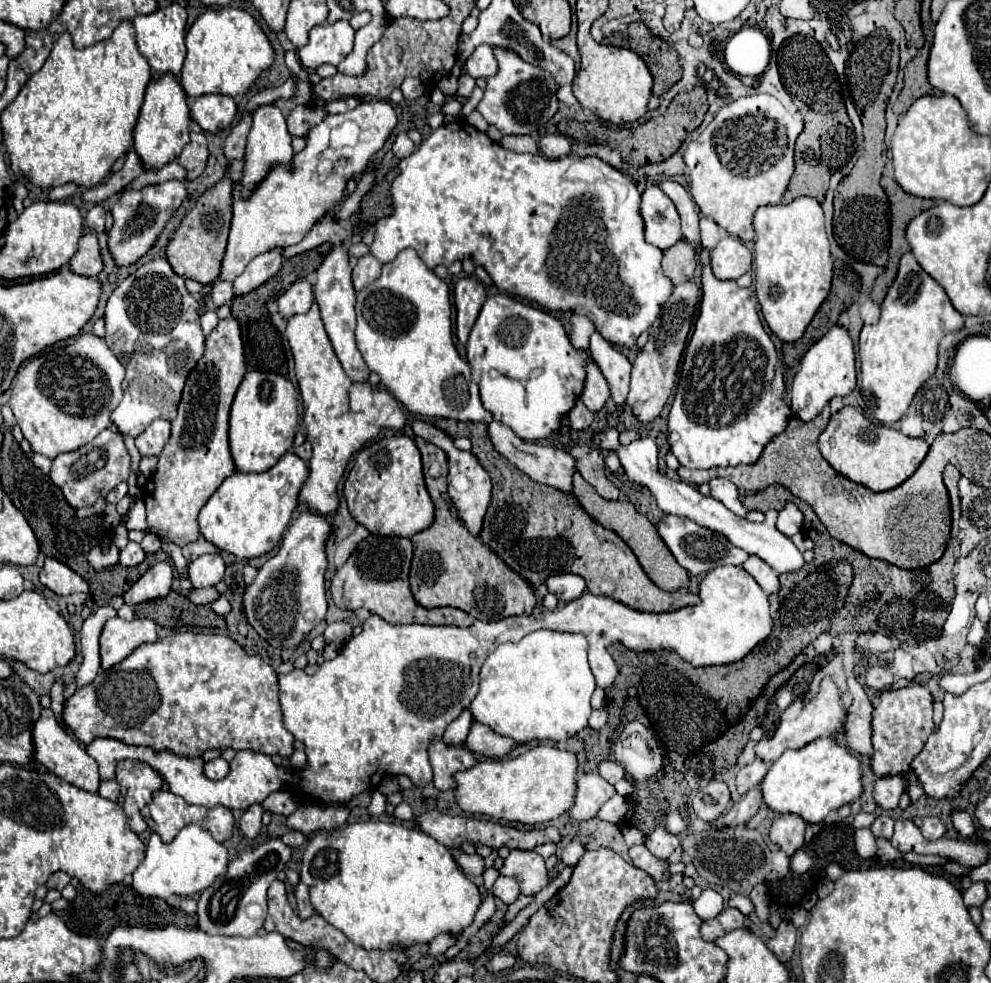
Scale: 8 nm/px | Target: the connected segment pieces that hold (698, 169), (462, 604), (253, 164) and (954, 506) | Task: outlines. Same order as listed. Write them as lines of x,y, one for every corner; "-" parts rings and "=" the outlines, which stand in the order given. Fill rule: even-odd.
771,58
767,70
761,74
761,92
749,94
749,96
741,96
745,98
737,98
733,104
727,104
725,108
721,108
715,118
709,122
709,126
701,132
699,138
695,138
693,142
689,142
683,160
687,164
689,170
689,190
693,200
697,202
699,210
703,212
703,216
715,220
723,230
727,230
731,236
741,238
743,242
753,240
753,214
759,206
765,204
779,204
783,192
787,190
789,178
793,174
793,146
795,140
803,130
803,116
798,112
797,107
793,103
795,110
789,110
783,102
779,102
777,96
779,90
787,92
781,82
781,76
777,66
777,60
=
415,436
415,444
423,458
423,468
427,472
433,460
441,462
443,474
439,480
433,480
425,474
429,496
435,504
435,522
415,534
413,542
413,566
411,566
411,590
415,600
425,608
453,606
465,610
473,618
481,622
497,622
509,616
531,614
537,598
533,596
531,584
527,584
517,572
513,572
497,554
493,554
481,540
477,540
463,524
459,514
455,512
449,496
447,496
447,456
435,444
421,440
=
265,104
259,106
253,112
253,126
247,136
247,152
245,152
245,172
243,172
243,194
249,194
269,172
271,166
281,164
287,166
291,164
293,158
293,148
291,148
291,134
287,132
285,118
281,110
275,104
=
947,466
943,472
943,481
945,486
947,486
947,491
950,499
951,505
951,535
953,537
957,537
960,532
959,528
959,520
961,518
961,509
960,509
960,497
959,497
959,489
958,482
959,478
961,478
961,474
959,474
959,470
955,468
955,466

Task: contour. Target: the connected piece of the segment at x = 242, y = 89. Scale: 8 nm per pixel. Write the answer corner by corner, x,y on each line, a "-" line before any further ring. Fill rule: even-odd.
231,6
211,8
205,14
201,14
189,28
189,32
185,36
185,44
187,44
187,58
181,68
181,86
187,92
187,96
191,96
191,98
199,98
199,96
211,94
211,92
227,94
227,96
241,96
249,90
249,86
255,82
255,78
273,64
273,58
275,58
269,38
257,26
253,16
247,10
231,8

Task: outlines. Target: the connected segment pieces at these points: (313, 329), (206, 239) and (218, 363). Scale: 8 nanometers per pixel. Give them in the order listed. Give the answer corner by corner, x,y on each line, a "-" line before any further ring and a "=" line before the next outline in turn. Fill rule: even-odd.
317,304
311,306
311,310
307,314
299,314
299,316
291,316
287,322
287,340
295,358
295,373
298,382
299,394
303,400
303,424
307,430
307,440
313,446
313,454
311,454
311,462
309,468
313,466
313,472
309,474
307,482
301,488
299,494
299,512
301,508
313,508
313,512
317,512
319,516
333,516
339,508
339,494
337,494
337,484
351,460
351,456
363,448
363,444
367,440
371,440
373,436
379,434
381,428
391,428
391,430
401,430
407,424
407,418
403,414
401,404
395,400
395,396
381,388
381,386
373,386
369,384
369,380
365,382
353,382
349,380
349,376
345,374
339,358
333,352
333,346
325,334
321,316
319,316
319,308
=
223,178
209,188
195,204
195,208
181,220
173,238
167,244
167,260
175,274
197,280
201,284
213,284
221,274
221,260
227,246
227,234
231,224
231,188
233,180
=
235,318
219,320
205,340
203,358
197,362
185,382
179,416
171,422
171,438
159,454
157,470
143,486
143,502
147,506
149,526
157,534
173,540
177,546
197,540
199,510
221,486
221,482
235,472
227,442
227,420
243,374
245,358
239,322

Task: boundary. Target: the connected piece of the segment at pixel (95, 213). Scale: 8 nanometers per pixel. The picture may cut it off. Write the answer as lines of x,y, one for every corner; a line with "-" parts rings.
93,206
85,222
93,232
105,232
105,210
101,206

